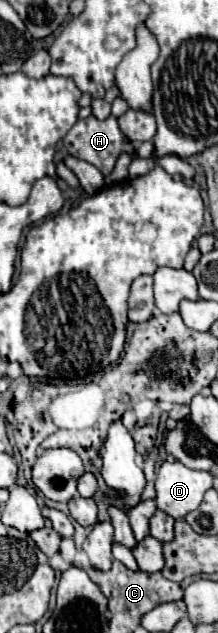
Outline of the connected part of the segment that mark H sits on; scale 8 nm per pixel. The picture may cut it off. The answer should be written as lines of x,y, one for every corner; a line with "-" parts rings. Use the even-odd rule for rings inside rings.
94,116
82,118
64,138
64,146
70,156
90,162
104,176
114,170
114,164
122,152
134,152
132,142
124,138
114,116
108,116
106,120
98,120

